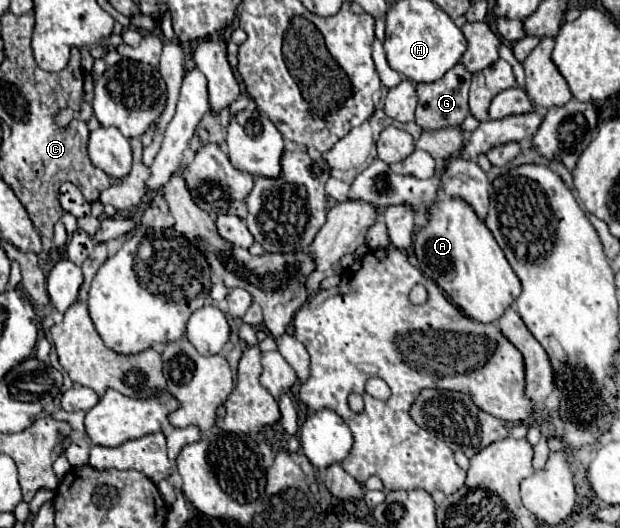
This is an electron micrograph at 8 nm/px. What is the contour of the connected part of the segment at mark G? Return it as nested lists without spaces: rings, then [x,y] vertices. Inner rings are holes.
[[[461,62],[457,66],[453,66],[439,82],[419,84],[417,86],[419,102],[417,102],[417,112],[415,112],[417,120],[415,122],[423,130],[441,130],[443,126],[459,126],[469,116],[469,108],[467,108],[469,86],[471,86],[471,74],[463,68]]]

